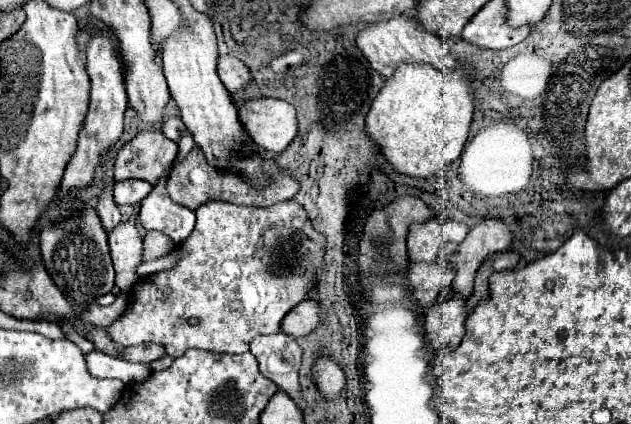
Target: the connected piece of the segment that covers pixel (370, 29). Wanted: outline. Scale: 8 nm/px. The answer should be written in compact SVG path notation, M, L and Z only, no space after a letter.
M396 16L392 20L382 20L376 24L368 24L356 38L356 46L362 50L362 54L368 58L370 66L380 72L382 78L392 78L392 74L396 72L396 68L402 62L410 62L410 64L432 64L438 70L450 70L456 68L456 58L452 56L452 52L448 50L448 46L436 38L432 32L426 32L420 28L420 24L408 16Z

